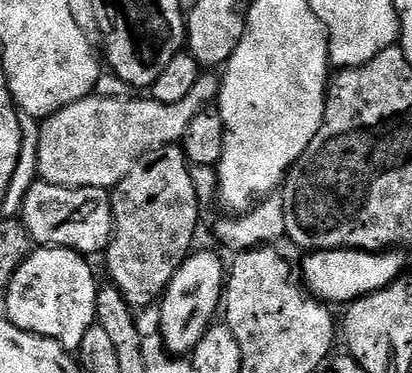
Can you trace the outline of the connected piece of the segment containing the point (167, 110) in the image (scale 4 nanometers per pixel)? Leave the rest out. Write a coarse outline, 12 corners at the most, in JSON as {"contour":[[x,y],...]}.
{"contour":[[90,95],[38,126],[38,180],[114,190],[218,98]]}

